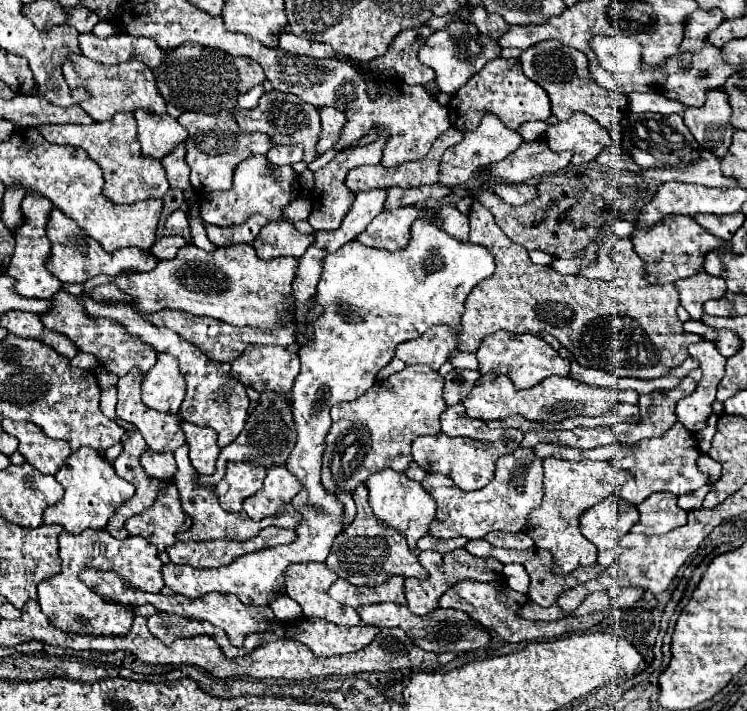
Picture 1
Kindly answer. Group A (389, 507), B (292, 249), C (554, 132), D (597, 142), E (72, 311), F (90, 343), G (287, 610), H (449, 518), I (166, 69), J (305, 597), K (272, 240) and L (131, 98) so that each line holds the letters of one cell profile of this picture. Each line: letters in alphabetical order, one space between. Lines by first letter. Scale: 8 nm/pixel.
A
B K
C D
E F
G
H
I
J
L

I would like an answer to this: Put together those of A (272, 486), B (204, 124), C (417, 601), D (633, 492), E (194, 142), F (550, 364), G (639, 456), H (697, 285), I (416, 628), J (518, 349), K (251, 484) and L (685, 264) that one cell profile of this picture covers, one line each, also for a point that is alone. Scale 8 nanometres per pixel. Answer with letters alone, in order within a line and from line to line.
A
B E
C
D G
F J
H
I
K
L

